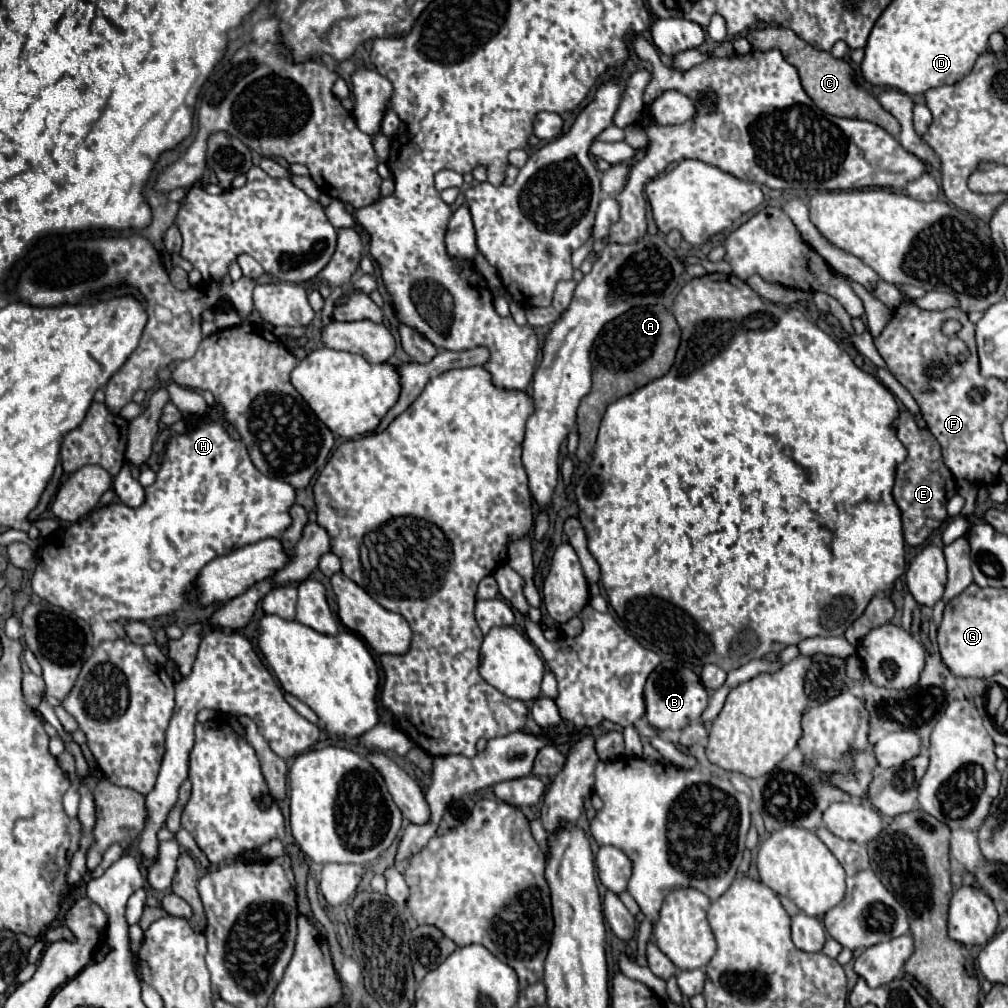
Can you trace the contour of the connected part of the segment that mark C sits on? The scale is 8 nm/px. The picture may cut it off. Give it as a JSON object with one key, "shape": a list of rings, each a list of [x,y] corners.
{"shape":[[[765,26],[765,28],[757,28],[757,30],[749,30],[747,40],[757,50],[771,50],[771,48],[781,50],[785,60],[799,70],[801,84],[803,84],[807,96],[823,112],[833,114],[833,116],[843,116],[843,118],[869,120],[873,124],[885,128],[891,136],[897,136],[901,132],[901,124],[897,122],[897,118],[893,118],[887,110],[883,110],[883,106],[877,102],[877,98],[871,96],[865,88],[861,88],[853,80],[855,78],[855,70],[851,68],[849,62],[833,58],[831,52],[823,52],[823,50],[817,50],[817,48],[809,46],[805,40],[801,40],[797,34],[793,34],[793,30],[783,28],[783,26]]]}

